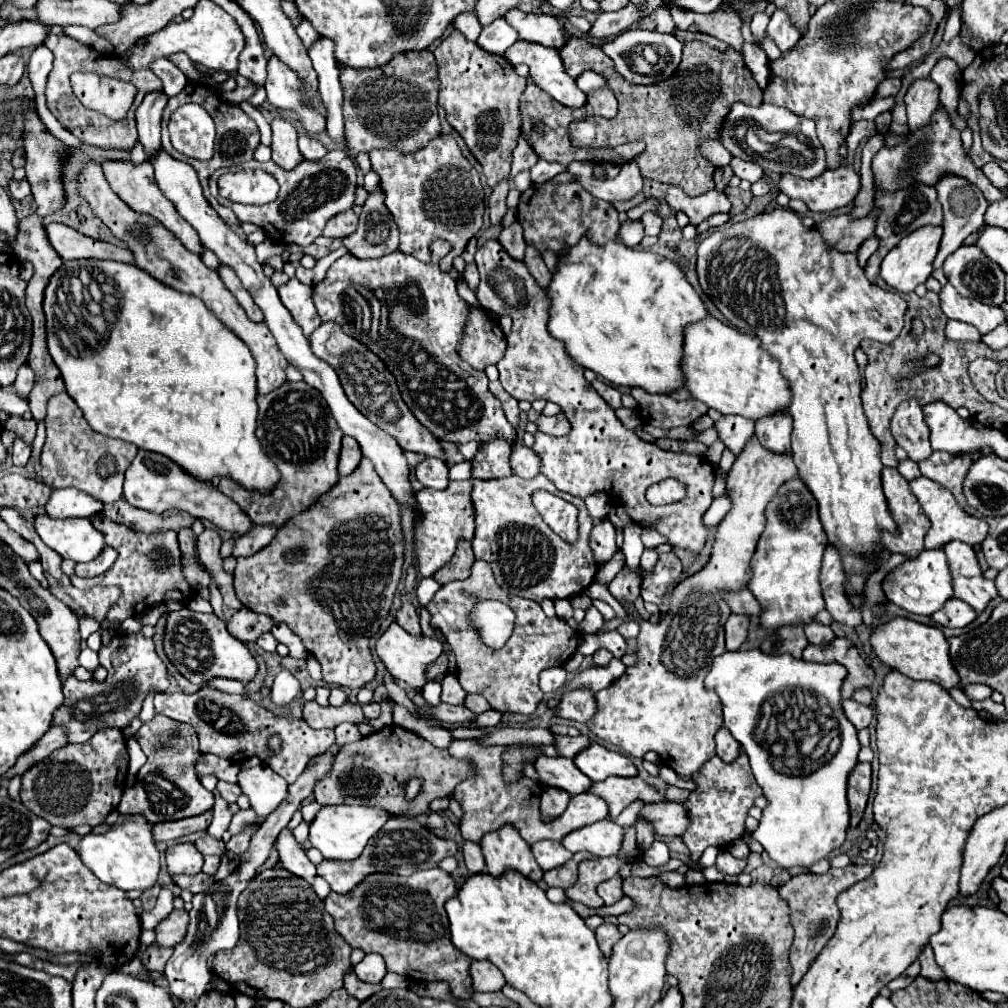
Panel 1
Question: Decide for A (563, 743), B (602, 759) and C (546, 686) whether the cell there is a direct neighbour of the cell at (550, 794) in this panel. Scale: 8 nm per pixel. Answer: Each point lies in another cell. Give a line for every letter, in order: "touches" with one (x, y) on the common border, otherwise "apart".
A: apart
B: apart
C: apart

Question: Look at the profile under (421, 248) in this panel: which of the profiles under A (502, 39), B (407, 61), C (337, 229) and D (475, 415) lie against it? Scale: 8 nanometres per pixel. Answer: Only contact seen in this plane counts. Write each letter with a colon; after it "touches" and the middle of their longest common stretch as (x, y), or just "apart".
A: apart
B: touches (401, 152)
C: apart
D: touches (413, 256)

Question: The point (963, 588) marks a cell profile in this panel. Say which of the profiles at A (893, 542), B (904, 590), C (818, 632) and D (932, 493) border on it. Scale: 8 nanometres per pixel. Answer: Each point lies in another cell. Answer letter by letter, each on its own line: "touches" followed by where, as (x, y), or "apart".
A: apart
B: touches (949, 570)
C: apart
D: touches (958, 540)

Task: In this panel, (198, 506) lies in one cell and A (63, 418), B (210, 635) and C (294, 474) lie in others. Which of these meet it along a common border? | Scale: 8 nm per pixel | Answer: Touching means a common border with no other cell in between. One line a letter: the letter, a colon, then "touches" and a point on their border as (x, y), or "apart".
A: touches (124, 473)
B: apart
C: touches (236, 504)

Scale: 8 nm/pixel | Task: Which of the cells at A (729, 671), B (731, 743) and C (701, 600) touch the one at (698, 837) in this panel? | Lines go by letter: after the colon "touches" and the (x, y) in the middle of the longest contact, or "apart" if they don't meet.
A: touches (751, 770)
B: touches (731, 760)
C: touches (702, 766)

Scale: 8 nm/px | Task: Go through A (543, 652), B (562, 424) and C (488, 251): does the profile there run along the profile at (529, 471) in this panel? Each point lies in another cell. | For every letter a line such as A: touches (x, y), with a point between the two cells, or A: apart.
A: apart
B: apart
C: touches (539, 458)

